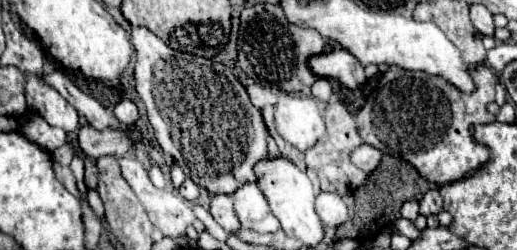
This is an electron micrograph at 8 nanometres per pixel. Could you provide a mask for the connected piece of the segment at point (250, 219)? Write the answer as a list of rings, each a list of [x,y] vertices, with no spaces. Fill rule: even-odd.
[[[256,183],[242,185],[242,189],[236,189],[232,193],[232,199],[234,199],[234,211],[242,227],[258,233],[274,233],[280,229],[280,221],[270,211]]]

